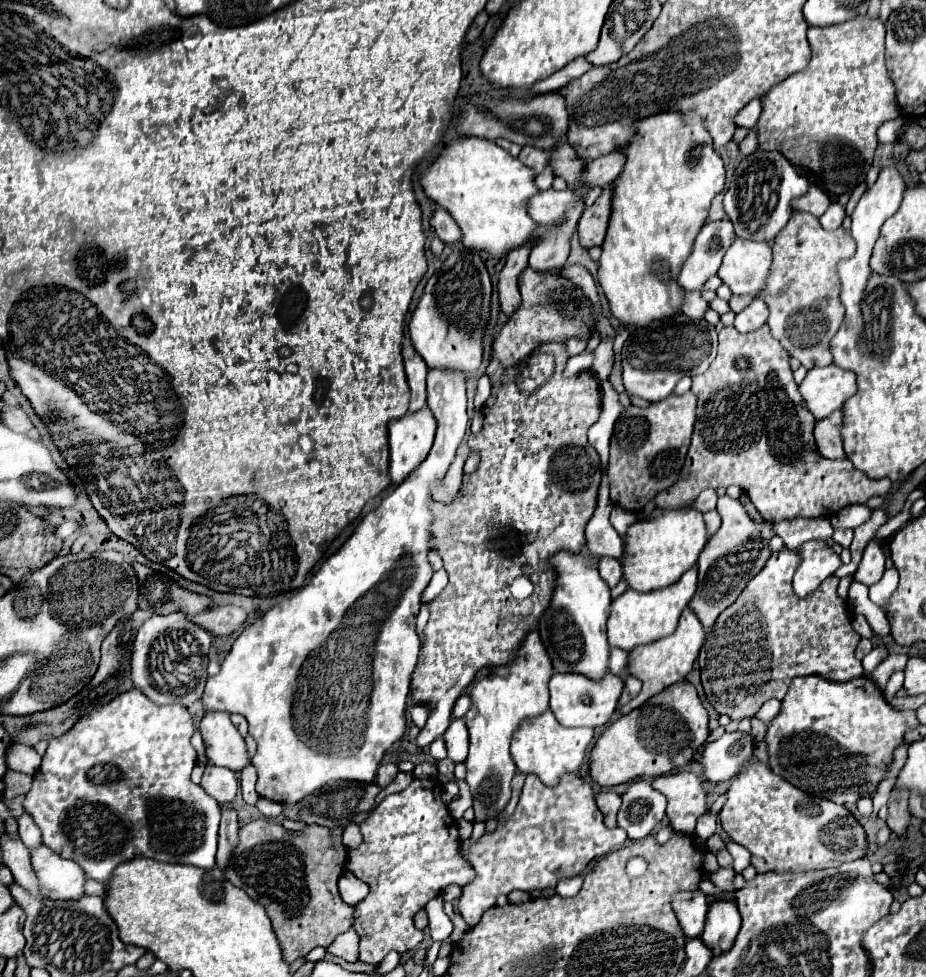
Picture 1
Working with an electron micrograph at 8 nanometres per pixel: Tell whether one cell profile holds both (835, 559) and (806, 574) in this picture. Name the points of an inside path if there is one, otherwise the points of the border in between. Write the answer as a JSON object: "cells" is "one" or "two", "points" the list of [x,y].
{"cells":"one","points":[[811,572]]}

